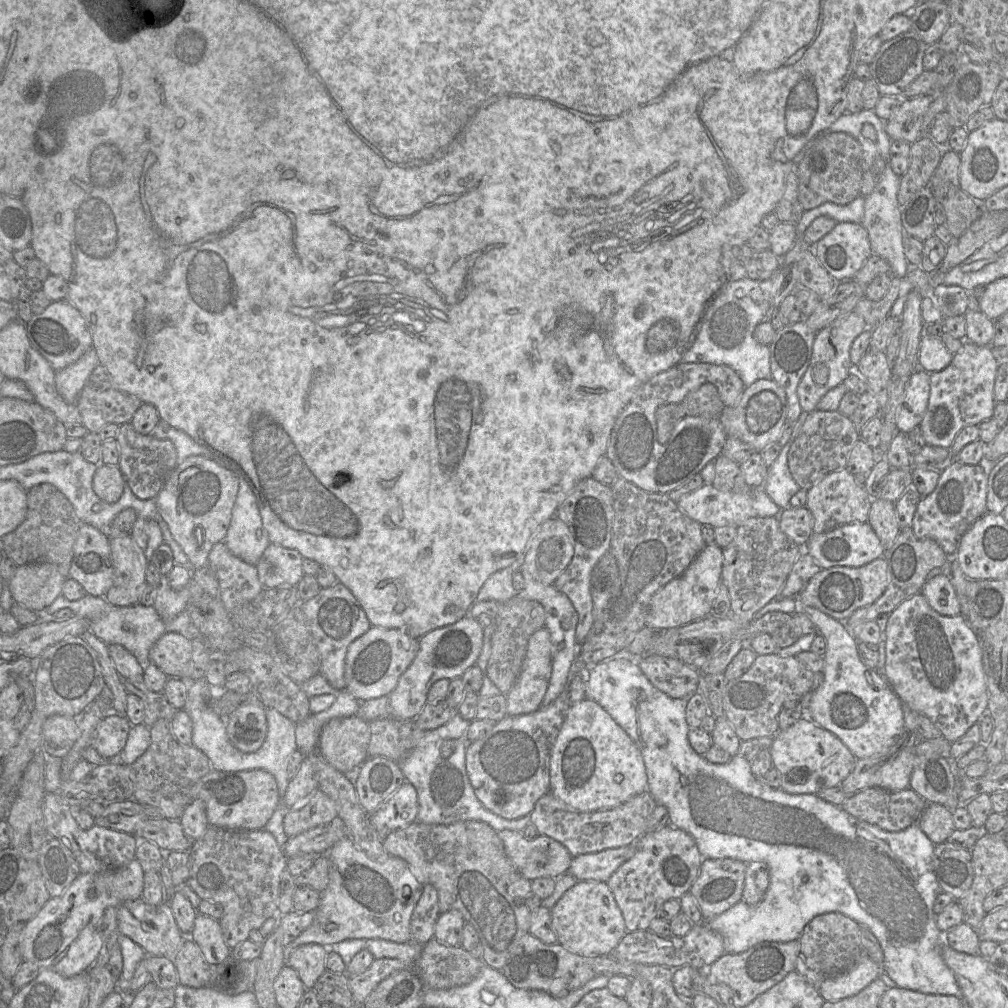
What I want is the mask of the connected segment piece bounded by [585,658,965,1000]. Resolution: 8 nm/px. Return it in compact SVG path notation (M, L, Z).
M626 658L602 661L588 670L586 678L585 696L598 703L613 720L632 738L639 747L647 771L647 790L654 797L658 804L666 806L669 812L669 824L684 830L690 834L703 856L709 859L730 858L740 860L744 863L752 861L763 861L769 866L770 884L763 900L756 906L749 906L744 901L739 901L724 913L711 920L704 920L709 928L719 933L723 939L724 951L726 954L739 954L747 951L751 947L765 942L790 942L798 940L804 927L816 916L824 913L841 913L857 922L860 926L867 927L876 937L884 953L882 972L887 974L899 988L909 989L927 994L954 995L957 998L965 999L958 986L956 978L951 969L945 964L941 955L941 945L944 943L944 934L936 924L937 915L933 907L935 900L941 892L933 870L932 858L935 844L921 830L918 823L911 825L900 832L888 832L877 826L858 820L845 812L841 807L824 801L815 794L789 794L781 788L774 789L766 784L762 779L756 778L751 772L751 763L745 758L745 754L752 748L754 743L758 743L763 749L769 749L773 743L773 737L761 737L749 741L741 741L738 753L731 757L726 764L713 764L704 756L697 754L691 747L688 740L689 725L686 721L687 698L671 698L656 687L643 674L636 661Z

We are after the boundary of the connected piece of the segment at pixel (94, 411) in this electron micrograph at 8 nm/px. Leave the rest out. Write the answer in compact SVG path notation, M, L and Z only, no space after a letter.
M98 363L75 404L81 415L81 424L88 432L97 433L107 424L130 422L141 401L116 388L106 368Z

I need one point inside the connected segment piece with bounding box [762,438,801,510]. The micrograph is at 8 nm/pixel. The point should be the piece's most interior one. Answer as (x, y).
(779, 485)

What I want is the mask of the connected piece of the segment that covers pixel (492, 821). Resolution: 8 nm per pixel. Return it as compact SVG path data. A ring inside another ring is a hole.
M457 714L444 725L426 731L420 743L402 761L397 762L406 781L417 791L417 821L447 825L458 821L477 820L487 823L496 831L507 829L522 832L531 823L530 814L518 819L505 819L486 809L475 795L466 772L466 749L470 741L465 734L470 722ZM446 739L456 739L456 747L454 752L444 759L440 753L440 746Z

